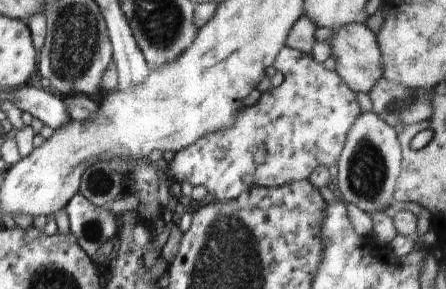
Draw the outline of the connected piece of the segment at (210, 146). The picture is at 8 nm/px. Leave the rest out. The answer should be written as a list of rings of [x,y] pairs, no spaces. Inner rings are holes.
[[[284,46],[284,48],[278,52],[276,60],[274,60],[272,66],[278,72],[281,72],[284,75],[284,82],[282,82],[278,88],[272,87],[269,90],[266,90],[266,92],[262,93],[260,100],[258,100],[256,104],[243,107],[243,109],[240,110],[240,114],[236,114],[236,120],[232,122],[232,126],[230,126],[230,128],[226,130],[220,130],[220,132],[214,132],[214,134],[206,134],[204,138],[200,138],[200,140],[194,142],[192,146],[188,146],[188,148],[184,148],[183,150],[180,150],[178,153],[176,153],[176,156],[174,156],[172,161],[169,163],[168,168],[169,175],[174,177],[176,182],[181,184],[186,181],[194,186],[204,186],[208,194],[210,194],[209,196],[212,196],[214,201],[230,202],[231,200],[236,200],[240,194],[244,193],[248,189],[251,189],[252,186],[286,186],[294,182],[300,182],[302,180],[309,179],[312,172],[318,168],[318,166],[326,166],[328,169],[330,166],[338,164],[338,158],[340,158],[344,144],[346,144],[346,136],[348,136],[350,128],[354,126],[356,118],[358,118],[358,116],[363,113],[358,103],[358,97],[356,96],[356,93],[348,88],[336,70],[327,70],[324,64],[320,64],[320,62],[316,62],[316,60],[312,58],[311,53],[299,52],[298,50],[294,50],[294,48]]]

